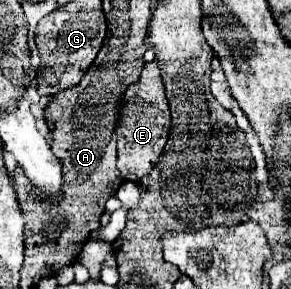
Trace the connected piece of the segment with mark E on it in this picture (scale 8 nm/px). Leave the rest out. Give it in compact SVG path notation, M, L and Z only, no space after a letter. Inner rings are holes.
M151 61L143 67L141 79L133 85L127 87L119 111L119 123L117 123L117 167L121 175L127 181L139 183L141 177L145 177L153 165L157 163L167 137L169 137L169 127L171 127L171 113L167 107L167 97L165 97L165 87L159 75L159 65L157 61Z

